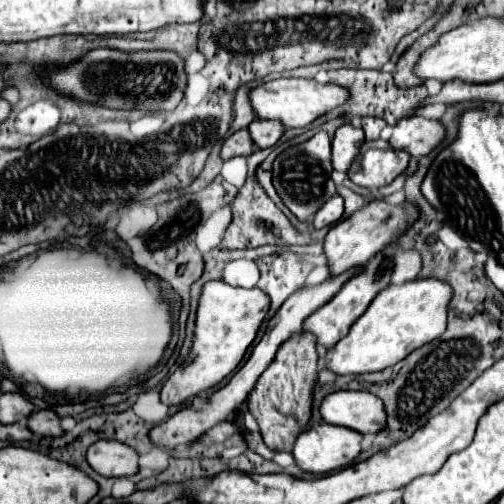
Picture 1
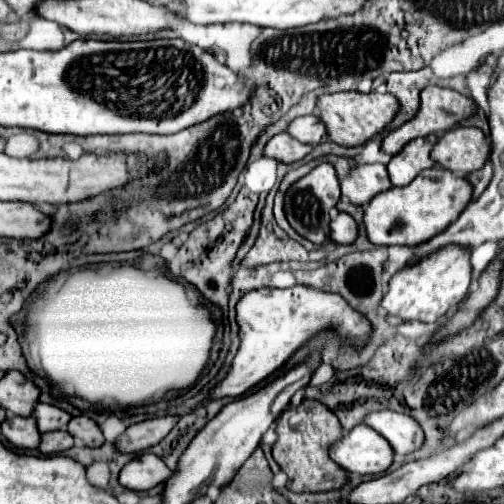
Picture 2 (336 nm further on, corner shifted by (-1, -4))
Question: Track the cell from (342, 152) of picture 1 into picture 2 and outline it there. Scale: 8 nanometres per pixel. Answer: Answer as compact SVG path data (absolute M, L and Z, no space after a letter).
M366 164L366 166L356 166L350 172L350 178L342 180L342 194L348 196L352 204L364 206L378 192L384 192L390 186L392 184L384 164Z

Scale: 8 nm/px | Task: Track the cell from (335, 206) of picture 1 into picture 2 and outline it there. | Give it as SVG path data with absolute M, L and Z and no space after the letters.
M340 212L332 222L330 222L330 238L338 244L352 244L358 236L358 226L354 218L346 212Z

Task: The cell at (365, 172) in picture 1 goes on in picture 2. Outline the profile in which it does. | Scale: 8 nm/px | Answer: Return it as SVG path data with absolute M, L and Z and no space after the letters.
M436 134L416 138L408 142L406 148L392 158L388 162L388 174L390 174L392 186L408 186L422 170L432 168L434 160L430 158L430 152L436 142L438 142Z

